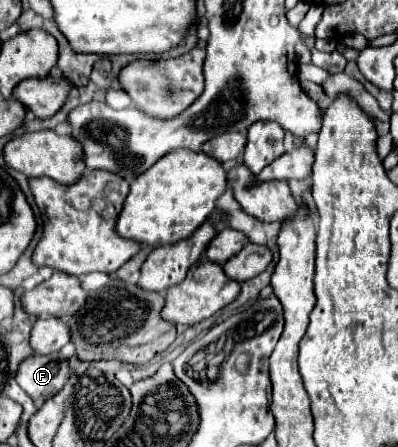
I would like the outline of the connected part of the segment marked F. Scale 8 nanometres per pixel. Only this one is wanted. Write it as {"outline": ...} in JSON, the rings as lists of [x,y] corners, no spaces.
{"outline":[[[33,354],[19,366],[17,384],[35,400],[37,406],[43,406],[65,386],[69,374],[69,358],[63,354]]]}

